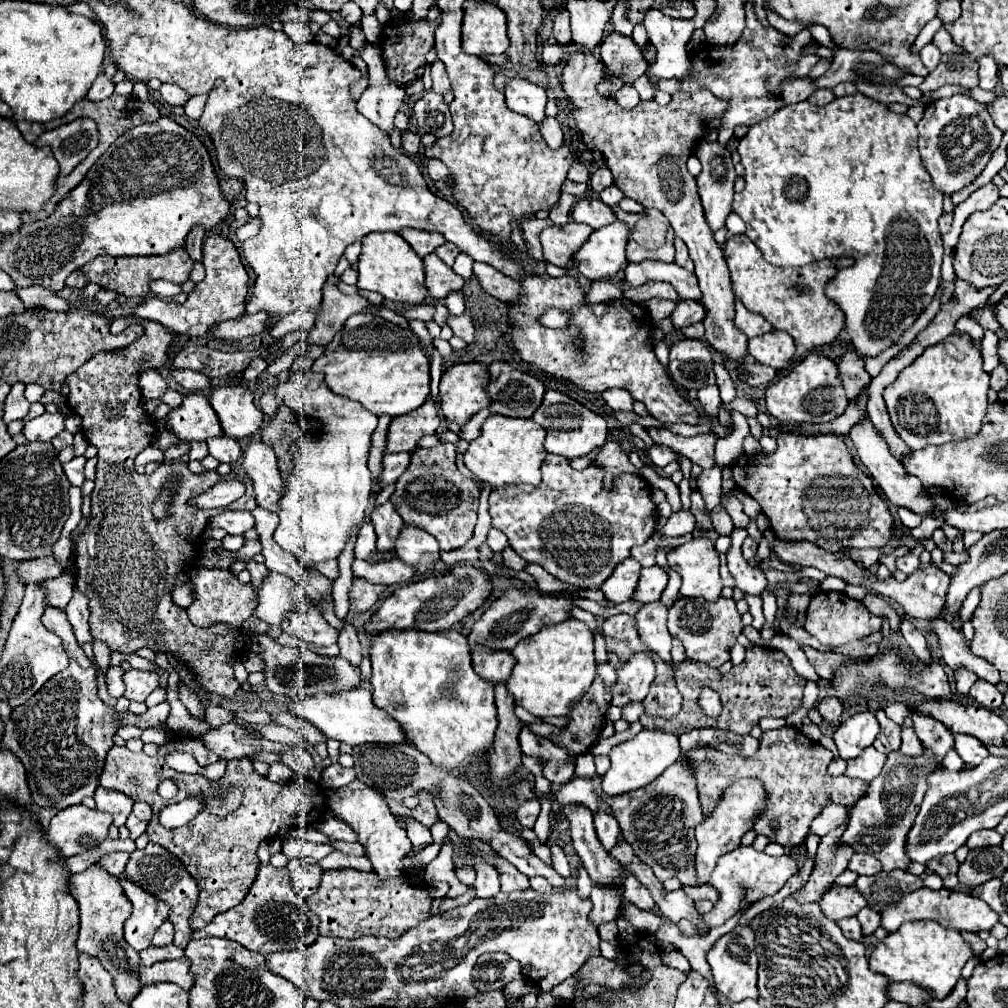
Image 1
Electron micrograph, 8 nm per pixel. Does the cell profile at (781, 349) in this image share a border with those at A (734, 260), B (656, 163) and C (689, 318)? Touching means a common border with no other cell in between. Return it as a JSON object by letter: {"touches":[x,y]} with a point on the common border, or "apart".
{"A":{"touches":[791,337]},"B":{"touches":[746,346]},"C":"apart"}

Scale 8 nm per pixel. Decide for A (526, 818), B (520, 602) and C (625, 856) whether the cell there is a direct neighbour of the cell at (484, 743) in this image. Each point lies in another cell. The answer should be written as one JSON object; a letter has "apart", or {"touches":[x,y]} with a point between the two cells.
{"A":"apart","B":{"touches":[468,643]},"C":"apart"}

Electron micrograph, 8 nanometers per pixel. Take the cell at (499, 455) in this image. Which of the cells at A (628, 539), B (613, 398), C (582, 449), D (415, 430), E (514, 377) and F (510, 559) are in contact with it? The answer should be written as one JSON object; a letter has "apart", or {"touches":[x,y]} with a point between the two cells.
{"A":{"touches":[526,483]},"B":"apart","C":{"touches":[545,434]},"D":"apart","E":{"touches":[509,416]},"F":"apart"}

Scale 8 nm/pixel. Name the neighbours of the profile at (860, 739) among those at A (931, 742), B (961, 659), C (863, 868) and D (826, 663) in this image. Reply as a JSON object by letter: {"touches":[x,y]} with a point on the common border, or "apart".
{"A":"apart","B":"apart","C":"apart","D":"apart"}

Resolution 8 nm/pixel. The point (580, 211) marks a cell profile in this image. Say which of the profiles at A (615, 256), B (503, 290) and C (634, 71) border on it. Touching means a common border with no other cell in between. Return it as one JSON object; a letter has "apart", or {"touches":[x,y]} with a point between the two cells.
{"A":{"touches":[605,226]},"B":"apart","C":"apart"}

